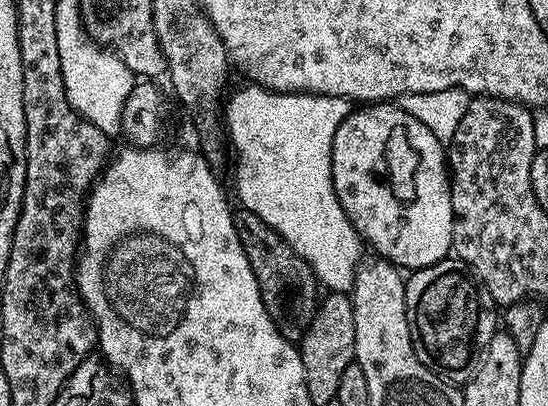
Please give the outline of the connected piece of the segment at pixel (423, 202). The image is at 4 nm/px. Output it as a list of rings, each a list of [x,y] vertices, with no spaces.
[[[367,103],[362,107],[356,108],[345,118],[337,127],[335,138],[331,144],[331,178],[335,184],[335,194],[343,208],[343,214],[351,221],[356,233],[368,246],[371,245],[379,252],[380,258],[386,259],[396,267],[402,267],[407,271],[424,269],[433,263],[444,260],[452,252],[453,242],[453,203],[451,202],[451,182],[449,180],[449,161],[445,156],[445,145],[425,127],[425,123],[417,123],[413,115],[409,115],[404,109],[399,108],[395,103]]]

